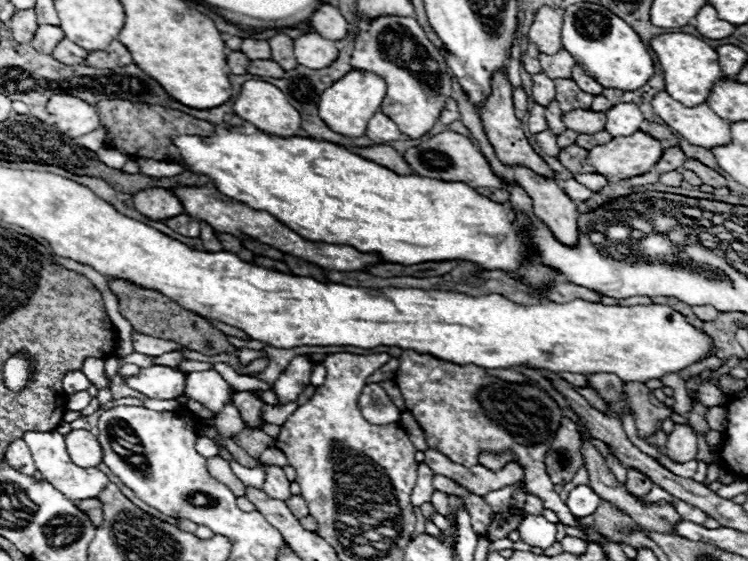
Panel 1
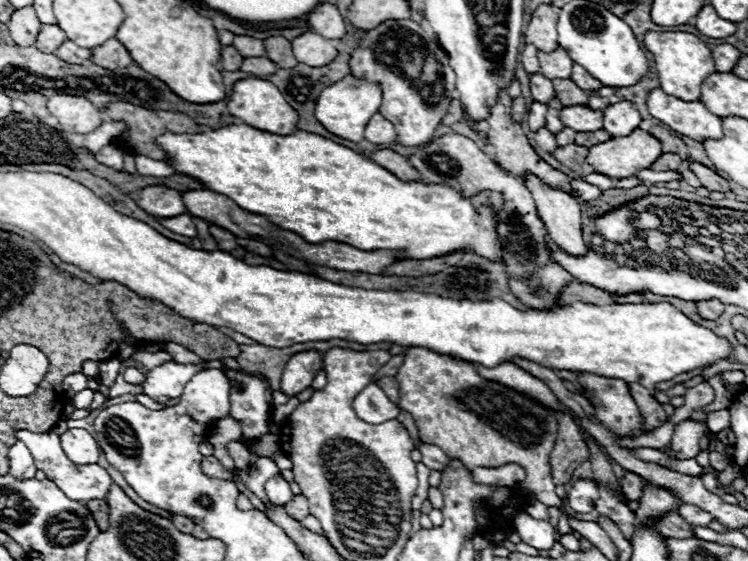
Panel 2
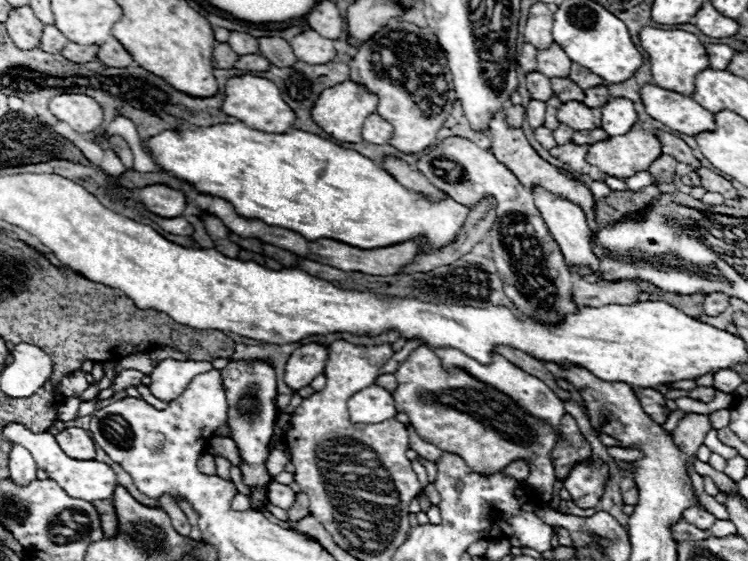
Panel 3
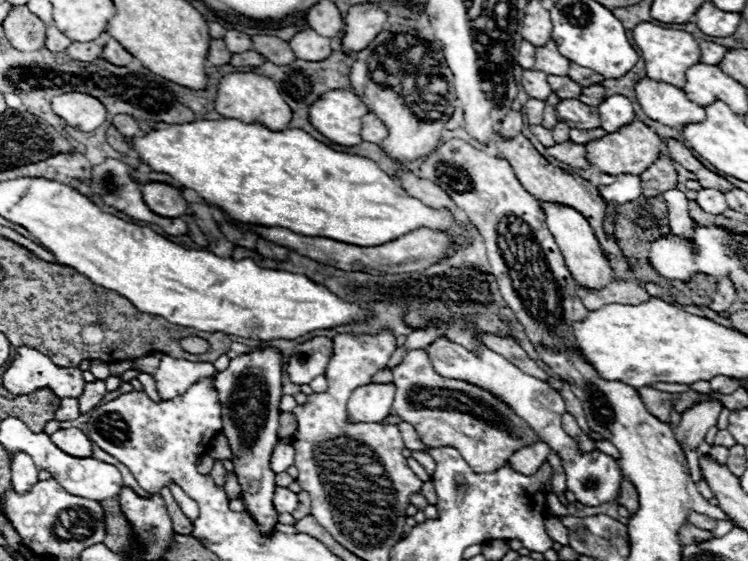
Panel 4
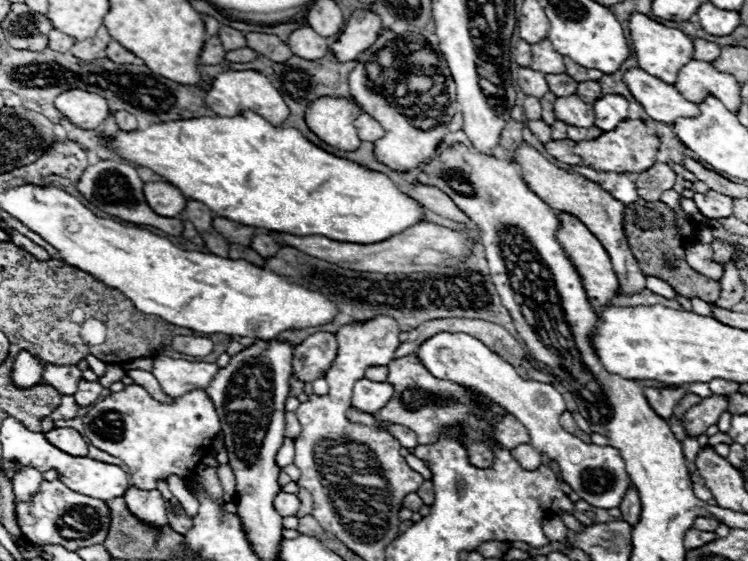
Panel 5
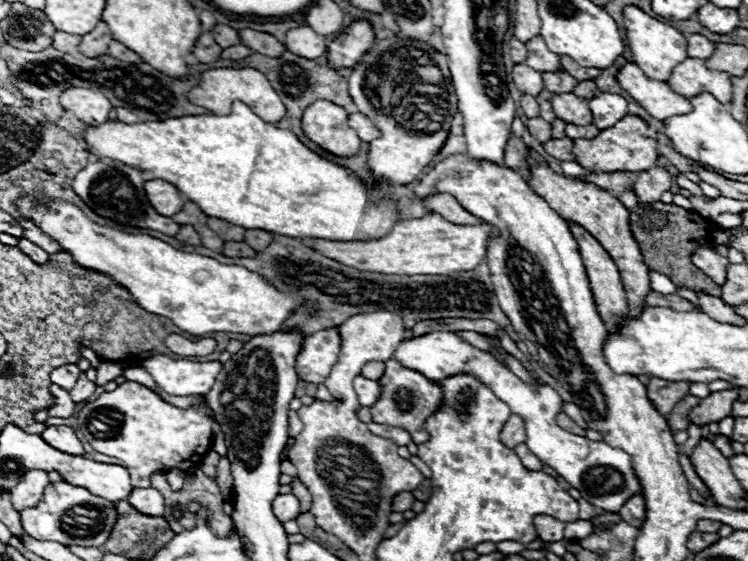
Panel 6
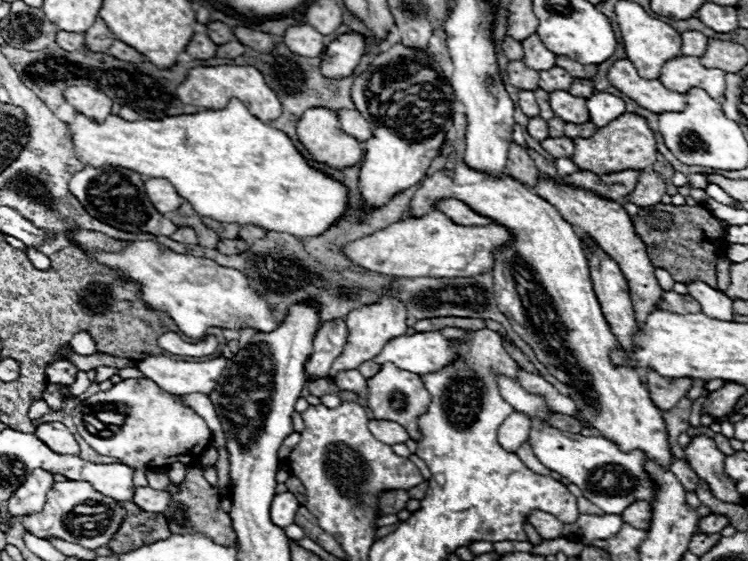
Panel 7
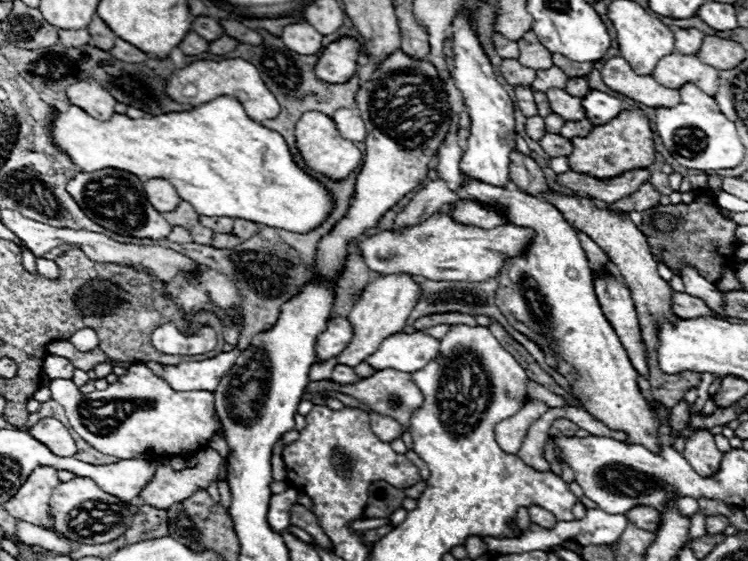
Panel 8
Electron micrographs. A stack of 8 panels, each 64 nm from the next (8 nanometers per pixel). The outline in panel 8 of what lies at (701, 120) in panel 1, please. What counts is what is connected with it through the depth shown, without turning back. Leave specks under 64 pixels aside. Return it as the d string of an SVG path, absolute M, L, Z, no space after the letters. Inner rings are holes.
M622 56L610 58L602 66L600 74L608 88L612 88L614 92L624 94L628 98L634 98L636 102L642 102L646 106L652 106L652 108L676 106L680 102L678 90L658 84L652 76L636 74Z

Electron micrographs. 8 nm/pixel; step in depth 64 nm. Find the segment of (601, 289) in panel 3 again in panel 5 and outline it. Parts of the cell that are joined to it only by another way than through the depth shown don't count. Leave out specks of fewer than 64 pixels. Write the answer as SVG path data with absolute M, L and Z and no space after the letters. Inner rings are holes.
M642 290L640 294L634 294L634 296L626 296L626 294L620 294L616 300L614 300L616 306L652 306L652 304L666 304L666 306L672 306L672 308L682 308L676 300L668 300L664 296L658 296L650 290Z

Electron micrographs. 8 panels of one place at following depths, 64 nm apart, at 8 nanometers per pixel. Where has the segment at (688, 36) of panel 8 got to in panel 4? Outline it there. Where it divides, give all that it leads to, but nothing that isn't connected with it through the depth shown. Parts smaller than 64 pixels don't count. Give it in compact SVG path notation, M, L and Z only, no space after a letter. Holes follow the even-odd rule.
M700 42L698 46L700 46L700 60L706 64L718 66L726 54L726 48L716 42Z

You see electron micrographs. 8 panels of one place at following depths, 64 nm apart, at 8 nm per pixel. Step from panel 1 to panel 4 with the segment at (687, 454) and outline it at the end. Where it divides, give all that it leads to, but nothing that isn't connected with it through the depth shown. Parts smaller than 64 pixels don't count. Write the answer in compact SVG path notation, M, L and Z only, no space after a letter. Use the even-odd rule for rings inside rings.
M712 400L712 402L700 402L698 406L686 410L682 414L680 428L674 430L682 448L698 446L698 442L704 440L708 428L716 426L716 420L718 420L718 414L722 408L724 408L724 404L720 400Z

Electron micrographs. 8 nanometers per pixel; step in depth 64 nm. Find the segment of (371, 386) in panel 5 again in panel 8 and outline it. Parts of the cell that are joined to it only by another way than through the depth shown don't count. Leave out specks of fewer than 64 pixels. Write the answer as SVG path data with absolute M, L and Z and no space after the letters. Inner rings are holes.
M336 364L334 372L332 372L332 380L340 382L340 384L350 384L350 382L358 382L360 378L354 374L352 368L348 368L344 364Z

